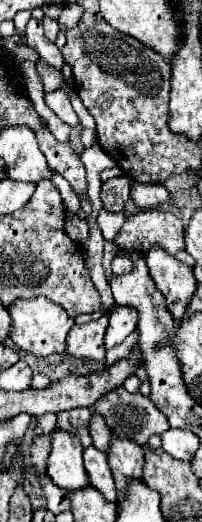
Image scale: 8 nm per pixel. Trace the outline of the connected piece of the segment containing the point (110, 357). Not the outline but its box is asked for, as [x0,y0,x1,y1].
[107,330,139,364]

